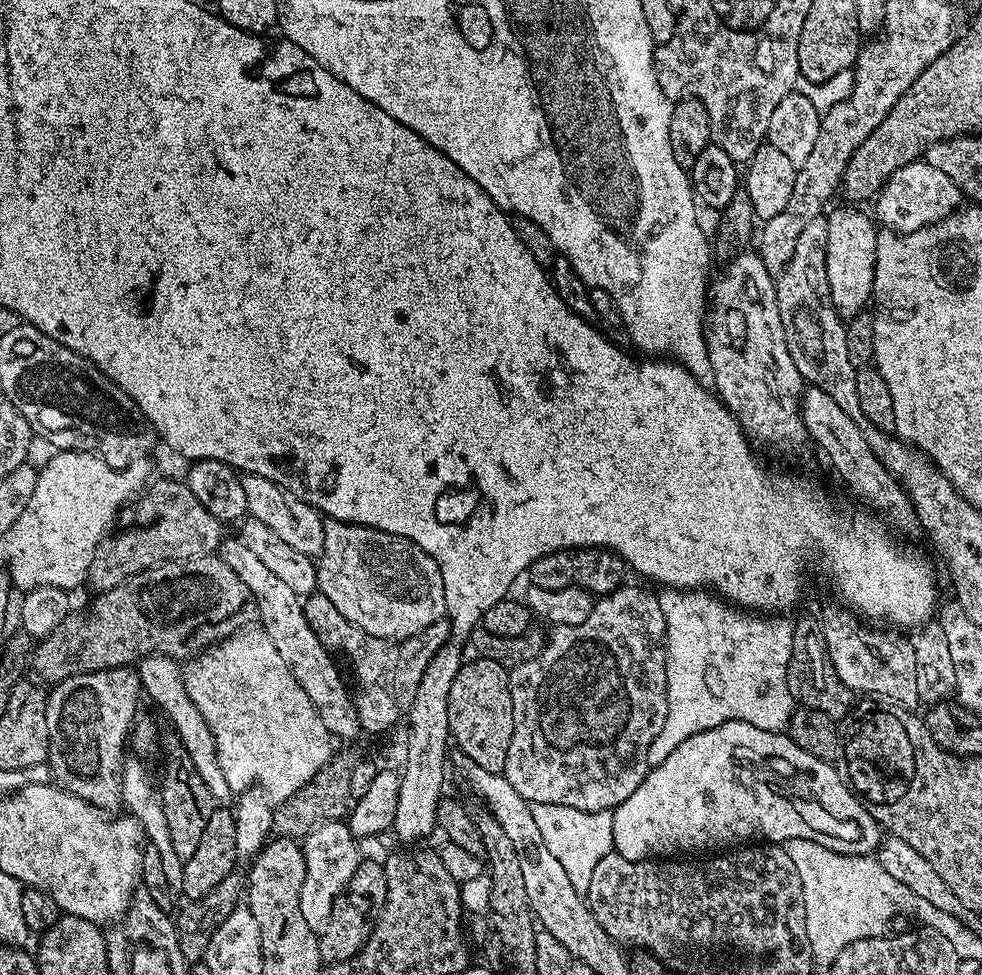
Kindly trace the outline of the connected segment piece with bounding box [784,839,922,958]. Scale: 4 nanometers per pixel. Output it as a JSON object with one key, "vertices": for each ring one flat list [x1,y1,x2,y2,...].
{"vertices":[[790,839,784,847,802,879,807,937,813,957,831,958,855,941,881,936,886,922,900,908,912,912,921,907,919,897,886,872,873,855,846,854,840,864,834,864,833,847,823,841]]}

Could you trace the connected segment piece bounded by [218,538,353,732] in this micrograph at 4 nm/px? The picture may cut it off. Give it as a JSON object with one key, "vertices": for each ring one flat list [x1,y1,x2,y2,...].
{"vertices":[[239,538,226,541,218,549,218,555,250,590,260,611,266,634,270,636,272,644,277,647,282,660,292,670,295,680,310,698,320,719,321,727,326,732,330,731,332,716,336,716,336,720,348,720,348,706,353,699,350,697,350,692,348,694,348,688,344,685,339,670,336,669,331,651,314,634,310,622,306,622,304,605,298,593,290,590,290,586,286,586,286,582,281,582,275,574,270,574,270,570,266,570,266,565,254,554,250,554,250,550,246,550,246,546]]}

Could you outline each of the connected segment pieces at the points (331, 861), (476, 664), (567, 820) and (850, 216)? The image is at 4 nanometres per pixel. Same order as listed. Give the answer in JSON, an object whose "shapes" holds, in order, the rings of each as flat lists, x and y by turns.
{"shapes":[[[336,818,317,823,303,837,304,881,300,886,300,905,302,915,306,917,311,928,323,928,330,916,334,898,346,886,346,882,350,882,350,874,354,874,354,870,359,866,362,853,356,849,356,843,357,837,353,835,349,825]],[[481,658,464,662,454,678,449,694,449,733,455,747,465,752,468,758,477,763,482,770,503,773,506,754,510,750,510,738,514,734,514,706,510,694,509,669,498,662]],[[534,804,531,810,535,825,544,835,547,850,566,870,570,885,579,894,587,893,594,868,605,854,613,851,612,812,587,812,553,804]],[[836,208,827,213,826,278,830,278,830,298,841,318,851,318,865,311,873,299,876,274,876,237,878,228,864,212,856,208]]]}

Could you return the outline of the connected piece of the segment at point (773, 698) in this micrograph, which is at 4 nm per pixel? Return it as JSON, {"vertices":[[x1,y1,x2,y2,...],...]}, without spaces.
{"vertices":[[789,632,670,633,666,637,666,722,650,746,649,761,666,759,686,738,722,722,741,720,771,732,787,729,794,711,794,697,788,685,791,643]]}

